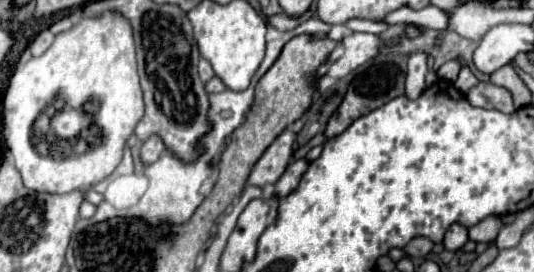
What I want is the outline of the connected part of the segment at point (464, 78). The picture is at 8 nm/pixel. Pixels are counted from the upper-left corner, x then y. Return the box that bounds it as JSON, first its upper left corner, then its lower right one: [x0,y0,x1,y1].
[455,65,477,93]

